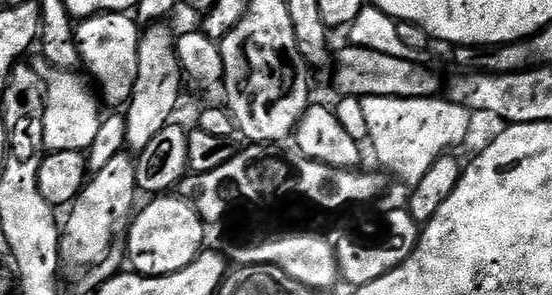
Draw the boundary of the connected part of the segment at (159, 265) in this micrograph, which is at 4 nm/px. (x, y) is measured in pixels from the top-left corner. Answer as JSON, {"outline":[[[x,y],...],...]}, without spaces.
{"outline":[[[162,194],[151,200],[154,200],[151,204],[146,204],[143,208],[141,205],[140,211],[129,225],[130,237],[124,243],[129,263],[131,260],[134,263],[131,264],[133,271],[142,276],[163,276],[184,270],[184,266],[192,263],[199,252],[203,251],[207,225],[198,217],[194,205],[177,194]]]}

